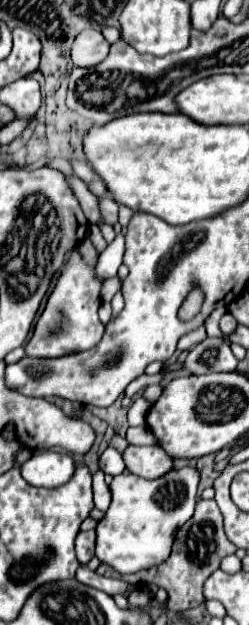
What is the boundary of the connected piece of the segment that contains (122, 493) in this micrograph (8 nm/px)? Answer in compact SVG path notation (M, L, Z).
M194 468L170 470L156 480L146 480L130 472L114 476L110 484L112 504L96 526L96 558L120 574L134 574L166 562L176 530L194 514L196 490L198 472Z

